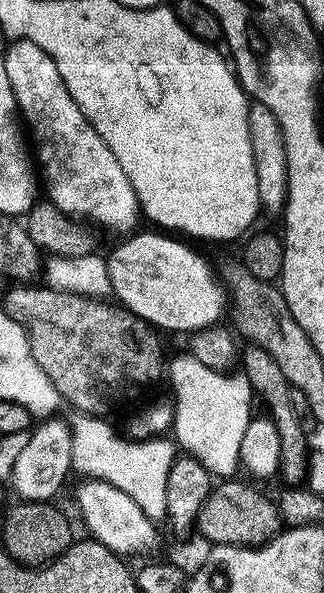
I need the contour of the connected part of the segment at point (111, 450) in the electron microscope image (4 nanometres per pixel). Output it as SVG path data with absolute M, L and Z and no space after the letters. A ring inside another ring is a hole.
M83 416L78 419L79 423L74 423L73 426L73 433L75 435L75 439L73 440L73 466L76 471L79 470L84 475L82 476L84 479L87 480L98 480L100 482L108 482L110 486L113 488L117 488L121 492L125 492L125 496L129 496L134 500L134 502L137 503L141 509L147 513L147 517L152 520L161 520L167 518L167 484L169 480L169 472L171 471L171 468L173 464L175 463L176 457L177 457L177 446L174 441L168 440L168 442L163 442L167 440L126 440L125 442L123 439L118 438L117 435L115 435L115 430L113 427L110 426L109 423L103 422L107 420L100 420L98 417L95 416Z

